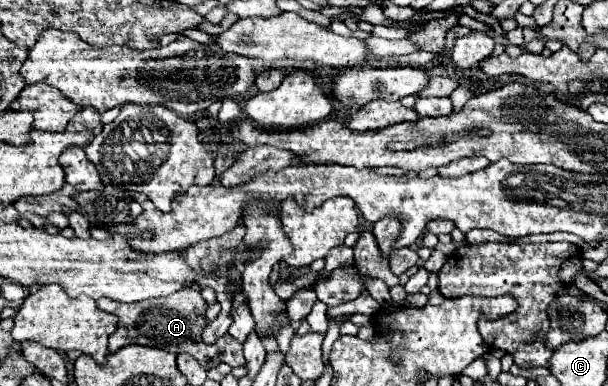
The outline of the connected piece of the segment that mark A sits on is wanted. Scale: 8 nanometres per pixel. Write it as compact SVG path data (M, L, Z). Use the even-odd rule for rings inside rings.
M182 288L168 298L134 302L134 304L102 300L102 310L118 316L118 330L110 336L108 348L110 348L110 352L116 352L128 344L142 344L142 346L150 346L150 348L164 348L164 350L170 350L172 354L186 352L186 354L194 356L206 370L218 366L220 362L226 362L232 368L244 366L246 360L243 345L234 338L230 338L230 334L224 334L214 344L202 342L206 308L208 308L208 304L204 302L204 298L200 298L200 290L192 290L192 288ZM156 302L158 302L158 308L152 308Z

